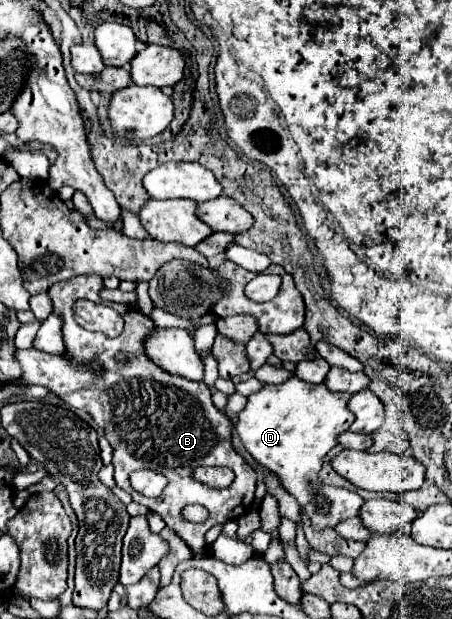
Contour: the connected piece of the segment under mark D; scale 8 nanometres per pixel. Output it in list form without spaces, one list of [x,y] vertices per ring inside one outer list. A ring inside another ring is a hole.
[[[291,376],[283,384],[267,384],[251,394],[235,424],[247,452],[281,478],[283,488],[299,502],[315,530],[335,528],[339,522],[357,516],[363,504],[363,498],[355,492],[319,484],[319,452],[329,452],[337,444],[337,436],[347,432],[353,422],[347,408],[349,398],[347,392],[331,392],[325,384],[307,384]]]

